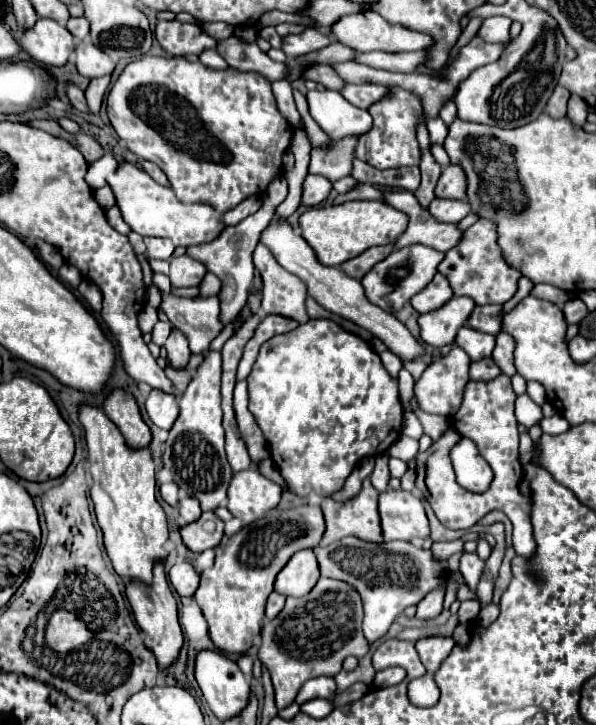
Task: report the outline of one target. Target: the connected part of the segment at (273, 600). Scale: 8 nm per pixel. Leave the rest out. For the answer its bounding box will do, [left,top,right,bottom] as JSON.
[267,592,285,620]

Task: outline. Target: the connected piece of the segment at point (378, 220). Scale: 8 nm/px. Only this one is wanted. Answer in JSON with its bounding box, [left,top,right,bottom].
[299,200,407,266]

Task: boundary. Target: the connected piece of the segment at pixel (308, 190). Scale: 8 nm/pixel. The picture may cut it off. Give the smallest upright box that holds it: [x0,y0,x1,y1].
[303,174,333,206]

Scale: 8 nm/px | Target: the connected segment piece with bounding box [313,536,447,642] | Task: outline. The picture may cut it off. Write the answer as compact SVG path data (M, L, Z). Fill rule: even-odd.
M347 536L325 548L313 548L321 576L349 582L363 598L363 634L369 642L383 638L393 620L411 604L417 604L433 588L447 584L447 562L435 562L431 550L421 550L405 542L371 544Z

